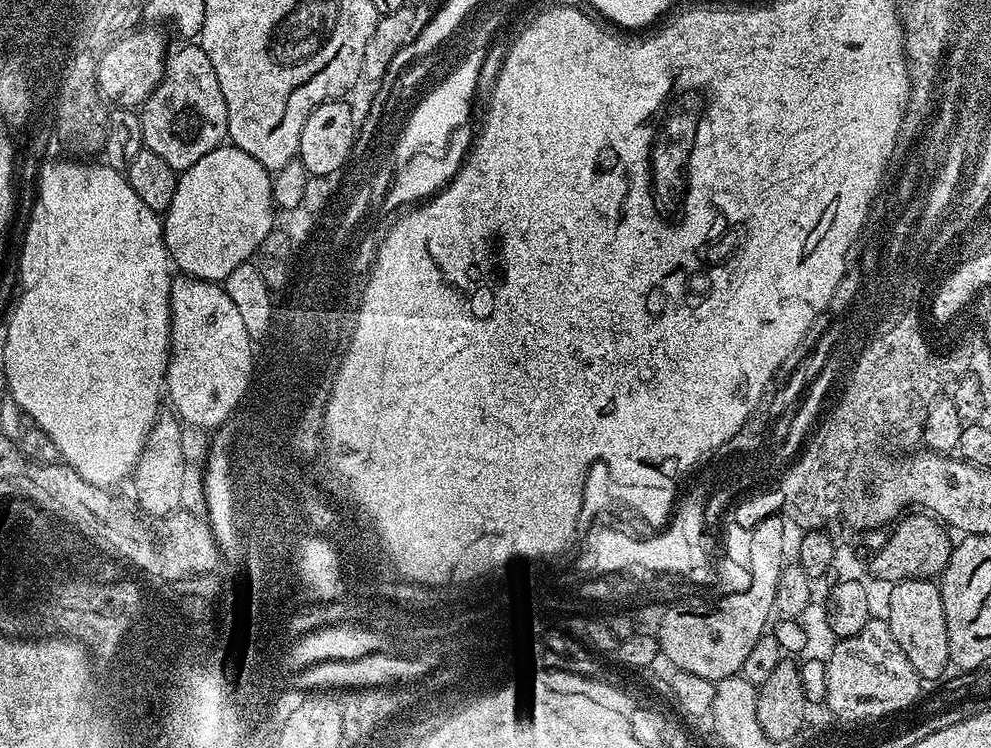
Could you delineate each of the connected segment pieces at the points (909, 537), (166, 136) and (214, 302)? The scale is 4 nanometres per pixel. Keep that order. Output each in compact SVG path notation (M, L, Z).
M924 512L917 513L903 517L876 556L869 559L868 572L872 578L893 584L900 580L933 579L943 573L954 547L948 536L950 534L935 517Z
M199 43L185 44L188 44L185 48L177 52L175 49L169 55L160 84L138 112L144 148L158 154L177 174L228 140L228 111L222 86L218 86L218 74L214 74L214 66L210 66L210 58L206 58L206 50L202 50Z
M181 275L179 278L173 279L172 281L172 350L168 357L168 375L166 377L166 396L167 399L175 405L180 405L181 408L184 409L185 415L188 415L190 420L196 421L199 424L214 424L219 420L223 420L223 422L227 423L228 420L232 419L232 411L234 410L234 406L236 404L236 400L240 399L240 393L244 391L245 380L248 380L248 369L245 366L242 366L242 362L249 357L248 353L248 343L240 343L240 340L246 340L246 338L242 338L242 334L236 334L236 328L240 330L240 324L242 322L242 318L238 318L238 306L234 306L234 302L230 302L230 294L226 294L224 292L223 287L219 283L210 281L210 280L195 280L192 276Z

